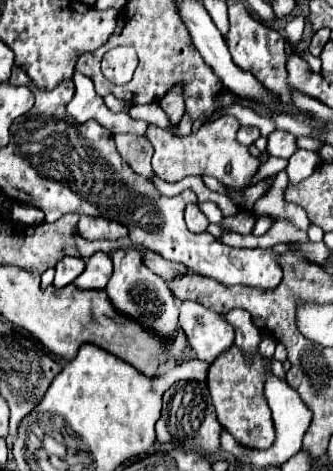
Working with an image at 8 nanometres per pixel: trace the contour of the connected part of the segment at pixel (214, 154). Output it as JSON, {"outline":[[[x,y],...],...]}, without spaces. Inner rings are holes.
{"outline":[[[221,116],[215,122],[207,122],[207,126],[201,126],[197,132],[177,138],[171,132],[163,132],[159,126],[149,126],[147,138],[155,148],[153,154],[153,172],[165,180],[165,182],[179,182],[185,176],[213,176],[217,178],[227,190],[243,190],[251,184],[251,178],[259,170],[259,160],[249,154],[249,148],[239,144],[235,134],[241,128],[237,118],[233,116]],[[227,166],[231,166],[231,174],[227,172]]]}

